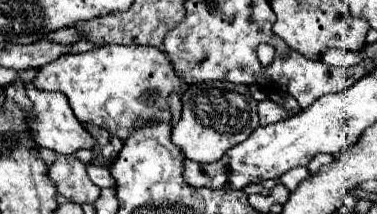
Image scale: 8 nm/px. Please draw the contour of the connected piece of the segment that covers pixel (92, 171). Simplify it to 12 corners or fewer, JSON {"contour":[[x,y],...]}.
{"contour":[[86,165],[98,187],[114,187],[108,167]]}

